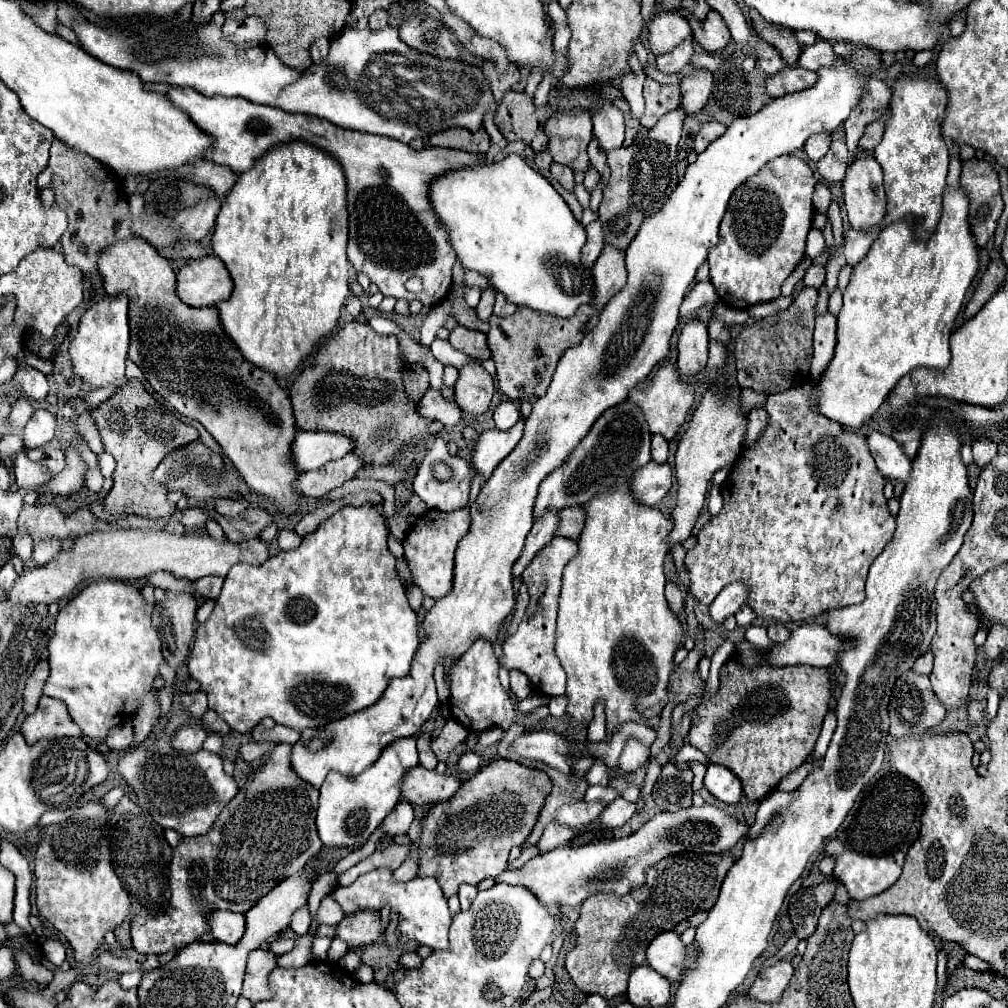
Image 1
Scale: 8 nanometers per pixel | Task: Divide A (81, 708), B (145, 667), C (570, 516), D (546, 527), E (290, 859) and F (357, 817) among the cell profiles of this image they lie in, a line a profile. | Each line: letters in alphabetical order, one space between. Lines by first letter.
A B
C
D
E
F

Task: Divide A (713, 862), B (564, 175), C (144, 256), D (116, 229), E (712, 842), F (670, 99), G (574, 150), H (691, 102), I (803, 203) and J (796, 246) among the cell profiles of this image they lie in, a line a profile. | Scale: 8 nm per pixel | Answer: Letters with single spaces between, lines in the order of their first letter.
A
B
C
D
E
F
G
H
I J

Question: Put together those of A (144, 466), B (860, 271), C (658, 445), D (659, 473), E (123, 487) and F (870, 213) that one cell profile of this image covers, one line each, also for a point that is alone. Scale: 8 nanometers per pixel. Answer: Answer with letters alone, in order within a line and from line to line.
A E
B
C
D
F

